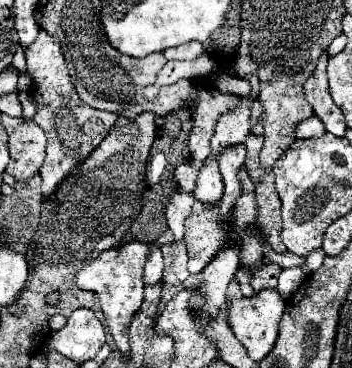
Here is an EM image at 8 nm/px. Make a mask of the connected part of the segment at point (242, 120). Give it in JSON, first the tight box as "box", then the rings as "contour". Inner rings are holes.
{"box":[211,75,259,155],"contour":[[[245,75],[245,79],[251,83],[251,95],[241,97],[241,103],[233,111],[219,117],[217,127],[215,127],[215,135],[211,139],[211,151],[215,155],[219,155],[229,145],[243,143],[249,129],[251,129],[251,123],[249,123],[251,103],[257,101],[257,97],[259,97],[259,77],[257,75]]]}

